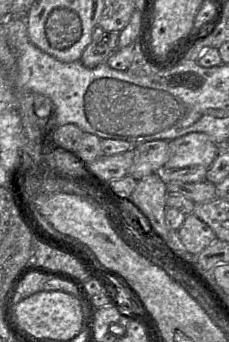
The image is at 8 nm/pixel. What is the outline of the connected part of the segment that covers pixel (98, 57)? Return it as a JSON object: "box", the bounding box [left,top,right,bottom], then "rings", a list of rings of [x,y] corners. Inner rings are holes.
{"box":[81,27,119,68],"rings":[[[96,27],[92,33],[92,40],[81,56],[81,63],[87,68],[95,68],[118,50],[119,32],[107,32]]]}

